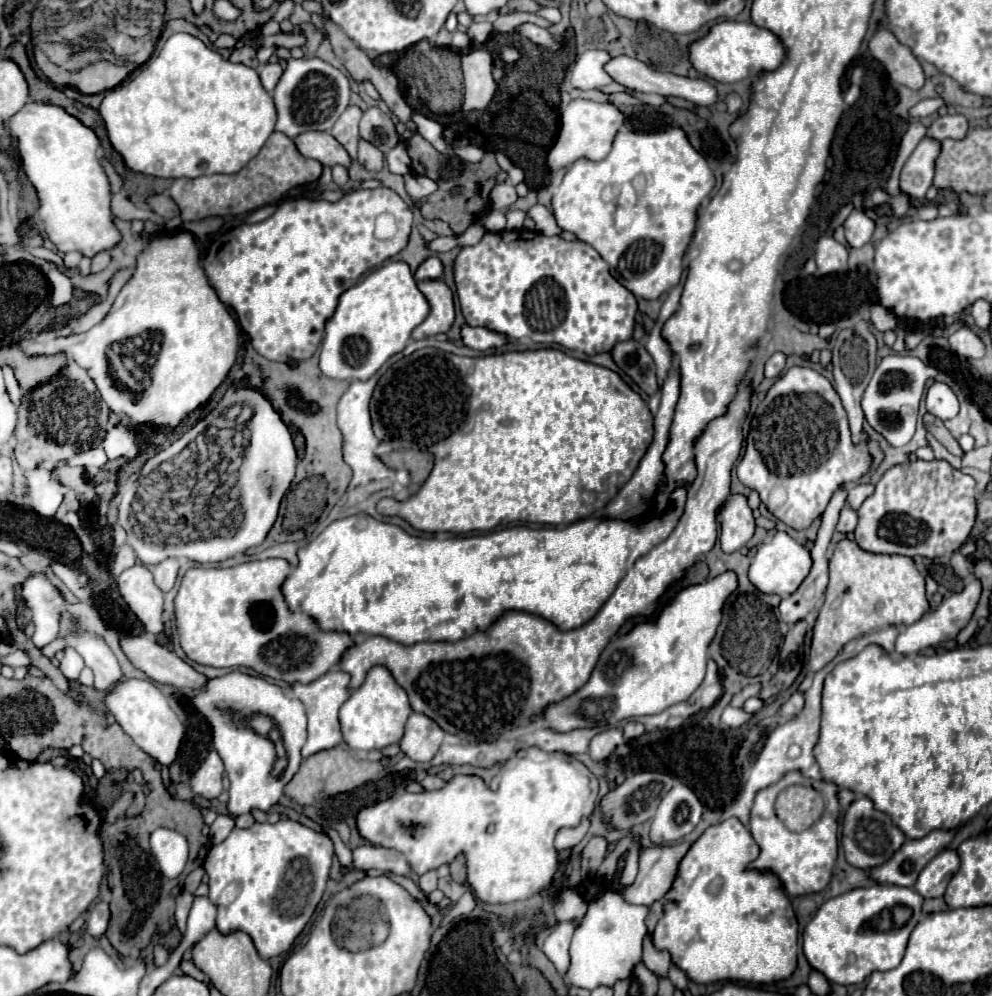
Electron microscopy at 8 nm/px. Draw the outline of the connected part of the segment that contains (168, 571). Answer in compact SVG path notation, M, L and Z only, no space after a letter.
M165 559L153 567L153 579L161 591L171 591L175 585L179 573L179 561L177 559Z

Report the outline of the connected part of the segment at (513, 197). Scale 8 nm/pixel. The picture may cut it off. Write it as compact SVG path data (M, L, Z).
M501 183L501 185L495 185L491 189L491 207L493 209L509 209L515 201L517 201L517 191L513 185L509 183Z

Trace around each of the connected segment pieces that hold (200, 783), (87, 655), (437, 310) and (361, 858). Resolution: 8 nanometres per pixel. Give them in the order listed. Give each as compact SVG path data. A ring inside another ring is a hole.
M211 751L207 759L199 765L199 769L191 775L191 789L205 797L205 799L217 799L223 791L223 761L217 755L217 751Z
M77 629L77 631L67 633L65 637L59 637L57 641L51 642L47 649L43 649L43 653L52 658L57 651L63 651L67 647L75 649L85 659L85 665L91 667L91 671L95 675L95 687L99 691L111 689L121 679L123 673L119 669L119 663L117 663L113 651L109 649L109 645L103 641L103 637Z
M419 281L419 291L427 297L431 305L429 317L413 331L413 339L435 337L439 333L447 333L455 321L453 309L453 293L445 285L445 281Z
M359 845L351 849L353 855L353 867L341 867L341 873L351 873L351 871L369 871L369 869L379 869L379 871L391 871L395 875L407 875L411 867L407 865L407 859L403 853L379 845Z

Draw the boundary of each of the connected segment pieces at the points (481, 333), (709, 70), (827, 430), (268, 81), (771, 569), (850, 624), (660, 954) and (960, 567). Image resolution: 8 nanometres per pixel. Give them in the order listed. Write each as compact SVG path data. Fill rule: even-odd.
M463 325L461 335L463 335L463 343L475 351L499 349L509 341L501 333L495 333L495 331L483 329L483 327L469 327L469 325Z
M721 21L715 27L711 27L707 37L703 37L701 41L695 41L689 47L689 55L691 55L693 67L699 73L721 83L735 83L749 77L755 79L761 73L779 69L779 65L787 57L787 49L775 33L771 33L769 29L761 29L755 23Z
M791 367L785 371L775 385L769 389L767 397L759 403L751 429L747 435L747 449L737 465L737 477L749 489L755 489L763 505L785 525L805 531L817 517L823 515L831 495L849 483L857 483L865 473L869 473L873 457L869 453L867 435L861 435L859 443L853 443L851 429L847 423L847 413L841 405L829 379L819 375L809 367Z
M267 63L267 65L259 67L261 83L263 83L263 87L265 87L269 93L273 93L273 89L275 89L275 85L279 83L281 75L283 75L283 67L281 67L279 63Z
M777 531L771 539L759 545L749 567L749 581L763 593L775 593L775 595L785 597L797 591L797 587L809 575L809 569L811 569L809 551L803 545L799 545L795 539L791 539L787 533Z
M855 541L837 543L829 561L829 585L825 603L813 627L809 669L823 669L841 651L845 643L889 625L913 625L929 609L925 597L925 579L917 571L911 557L875 555L863 551Z
M647 933L647 937L643 939L643 961L655 975L667 975L671 965L671 955L667 951L655 949L651 935Z
M959 551L953 553L953 557L951 557L951 567L955 569L955 573L957 573L961 579L973 573L973 563L971 563L965 555L961 555Z

